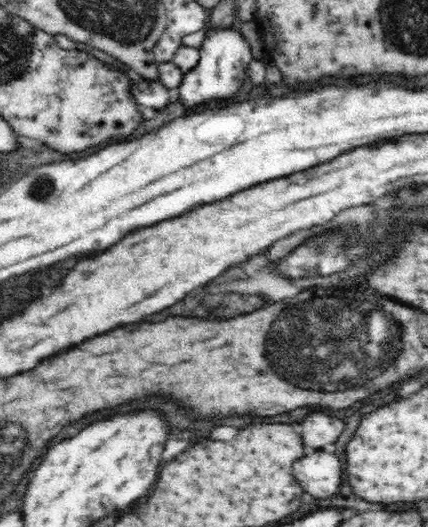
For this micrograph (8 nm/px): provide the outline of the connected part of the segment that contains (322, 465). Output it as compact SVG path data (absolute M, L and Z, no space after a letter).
M315 452L299 460L293 468L293 476L299 480L303 490L317 500L331 498L341 486L341 460L329 452Z

